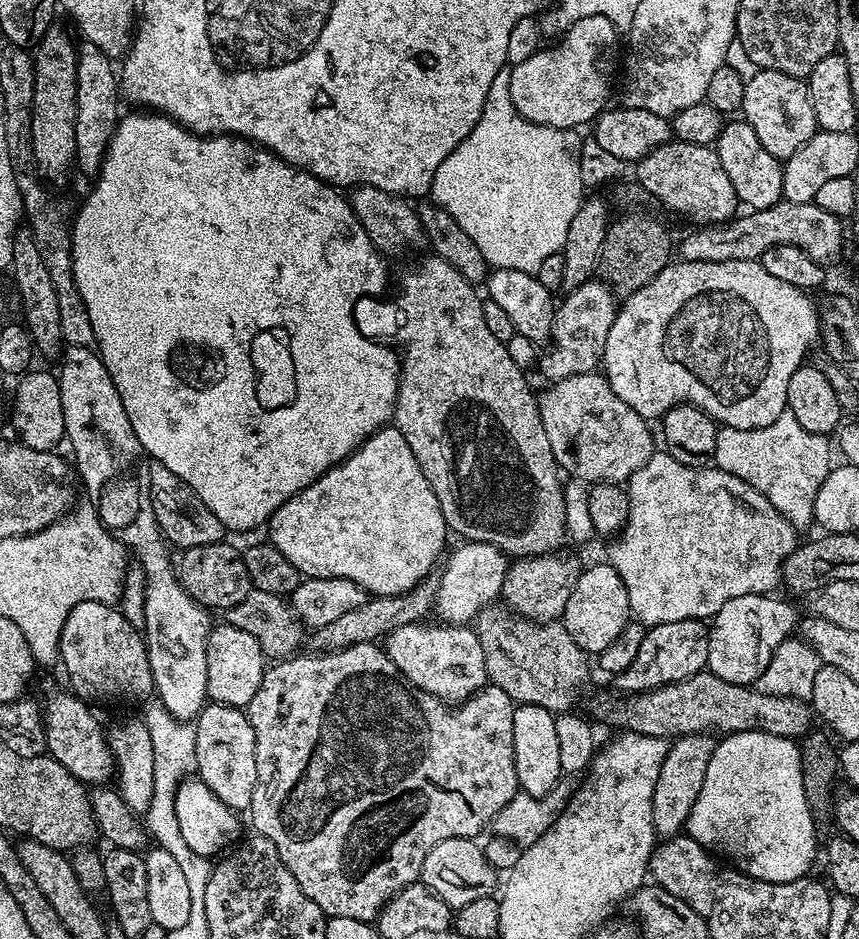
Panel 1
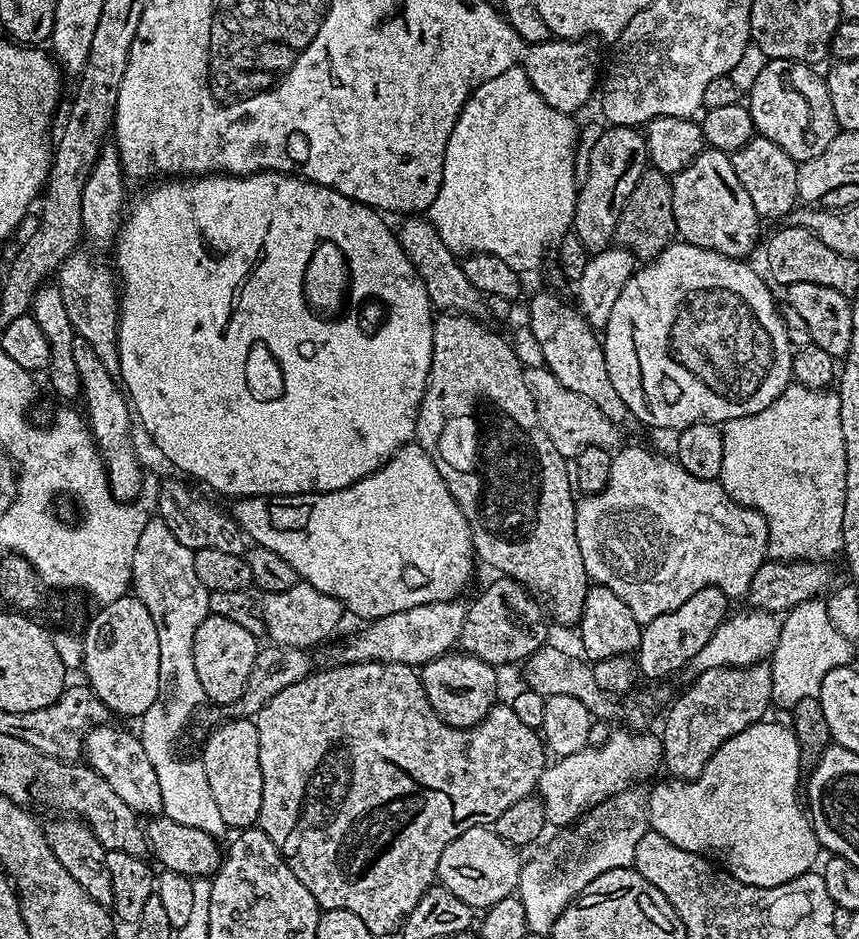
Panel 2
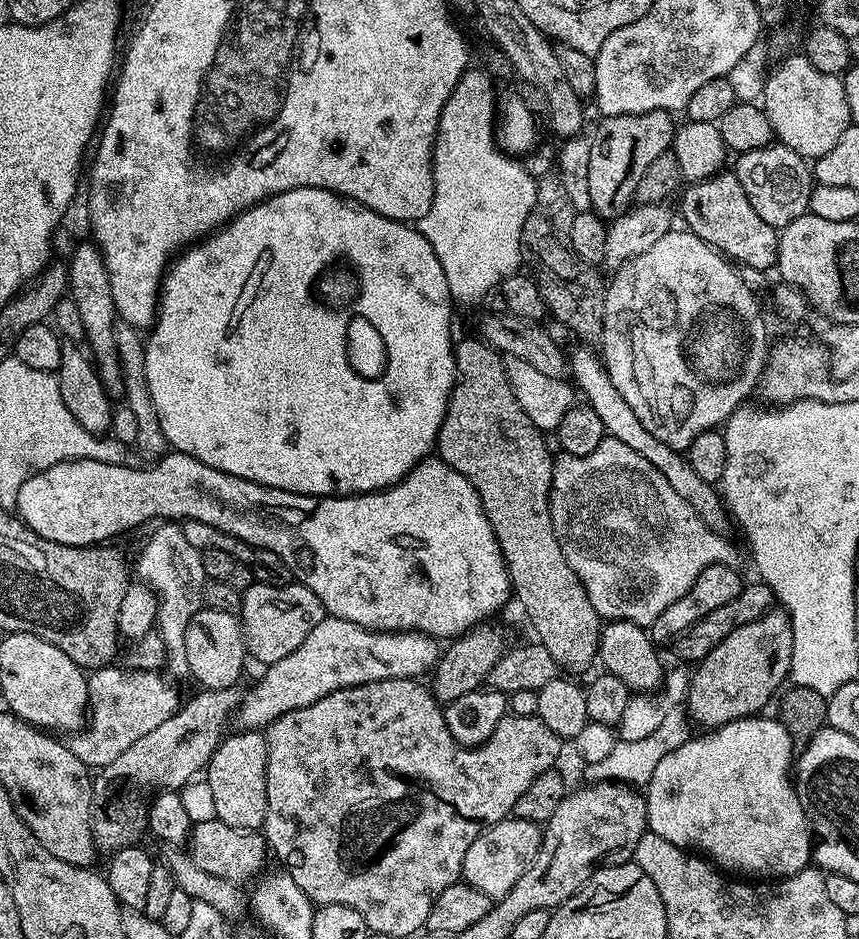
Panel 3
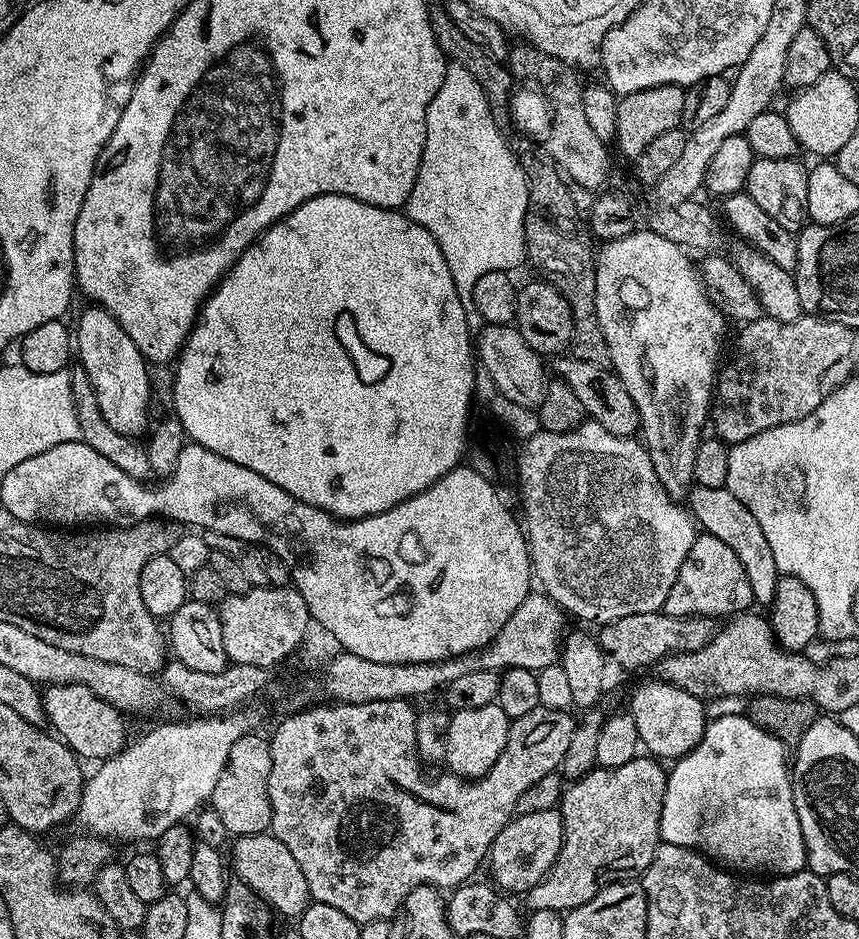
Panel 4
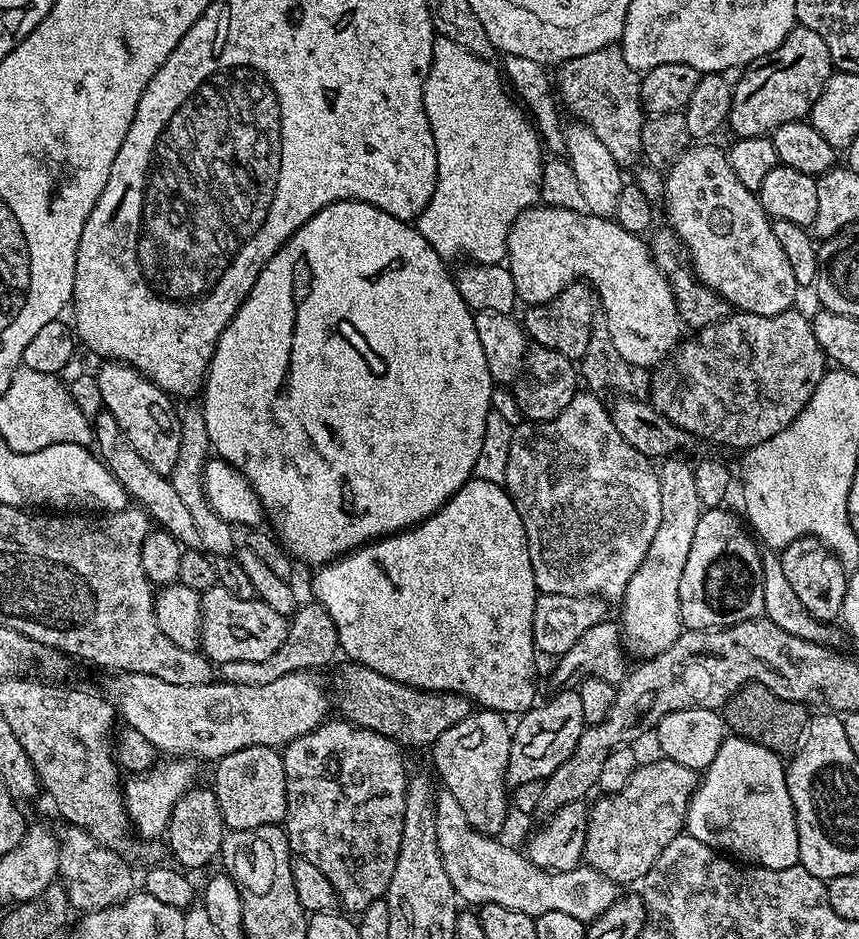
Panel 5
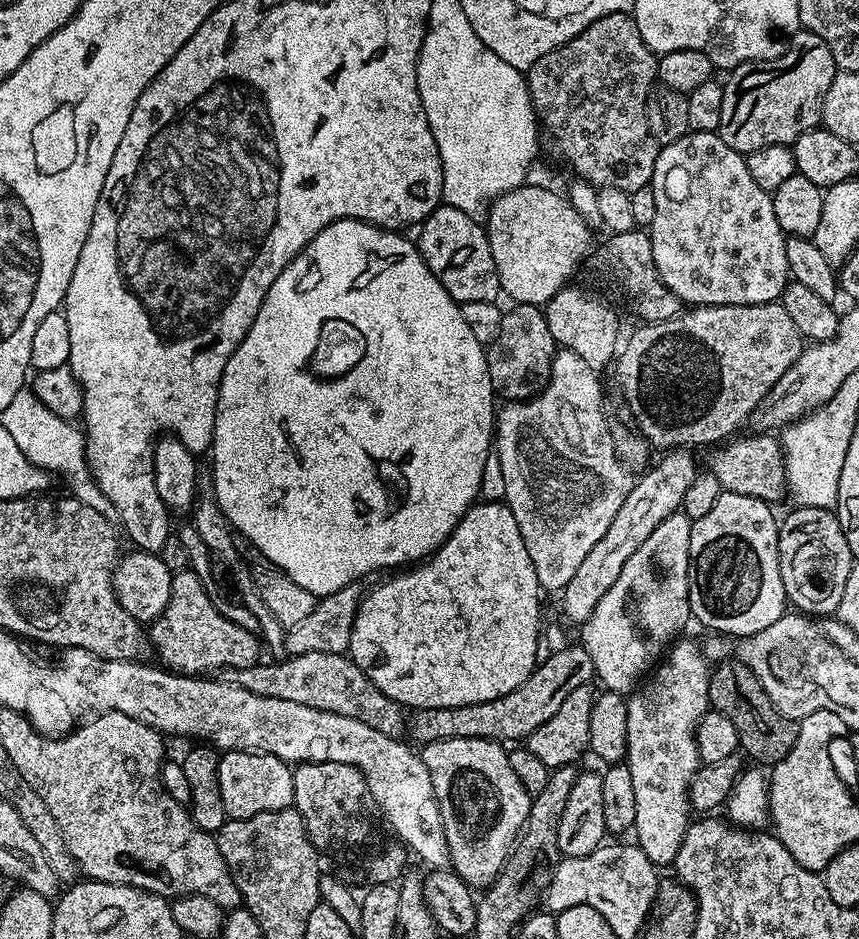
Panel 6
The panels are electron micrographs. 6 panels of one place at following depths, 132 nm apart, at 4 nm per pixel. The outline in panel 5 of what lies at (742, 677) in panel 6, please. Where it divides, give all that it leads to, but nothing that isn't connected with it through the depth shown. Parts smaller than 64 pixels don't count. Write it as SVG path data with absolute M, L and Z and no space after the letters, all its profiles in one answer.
M743 684L728 699L722 709L722 715L725 725L735 735L758 746L766 746L766 750L781 758L791 757L800 747L800 741L804 739L804 731L807 730L810 719L809 709L805 705L778 698L774 690L766 690L766 686L761 684Z

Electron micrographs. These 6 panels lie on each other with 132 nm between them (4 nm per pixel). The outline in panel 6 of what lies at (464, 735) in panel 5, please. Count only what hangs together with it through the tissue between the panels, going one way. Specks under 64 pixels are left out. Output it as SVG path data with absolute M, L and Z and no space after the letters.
M446 738L423 745L419 753L426 770L430 770L430 782L434 782L434 794L438 798L442 826L446 830L451 871L469 888L487 889L508 861L532 805L532 796L523 788L518 774L511 769L509 749L503 743L486 738Z

